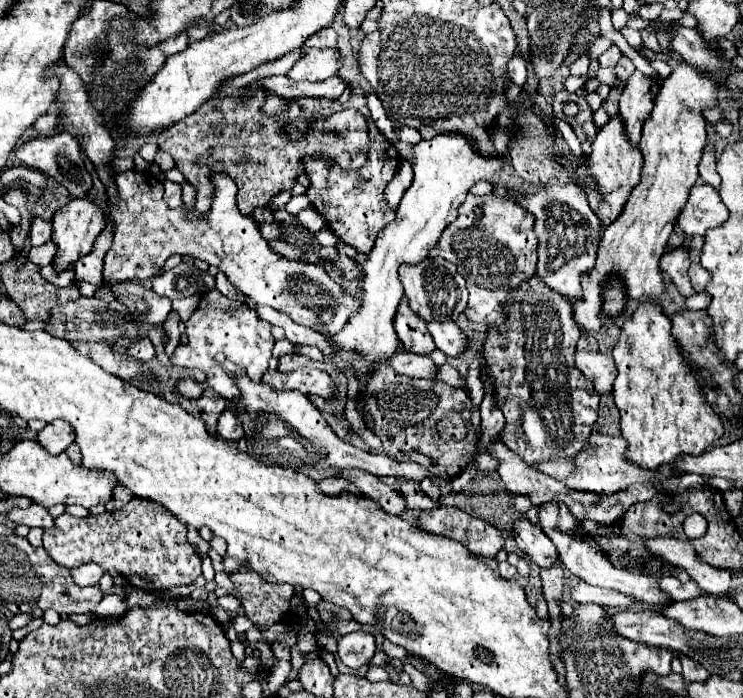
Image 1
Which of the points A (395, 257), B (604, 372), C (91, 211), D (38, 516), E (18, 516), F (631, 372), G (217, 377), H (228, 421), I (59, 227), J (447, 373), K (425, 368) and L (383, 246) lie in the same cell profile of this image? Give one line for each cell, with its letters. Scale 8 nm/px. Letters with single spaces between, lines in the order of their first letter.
A L
B
C I
D E
F
G
H
J
K

